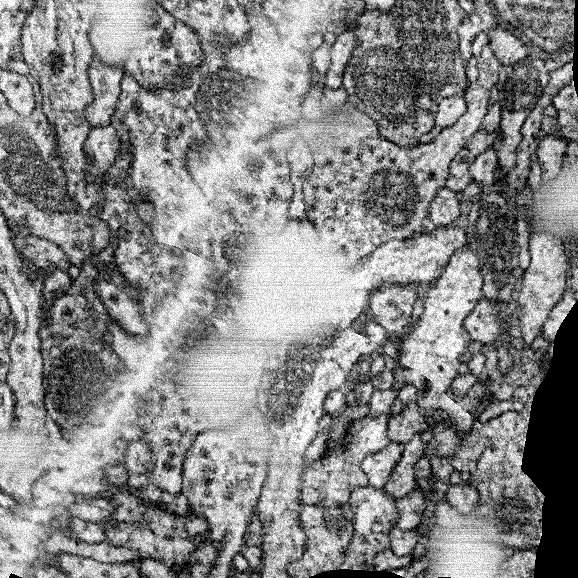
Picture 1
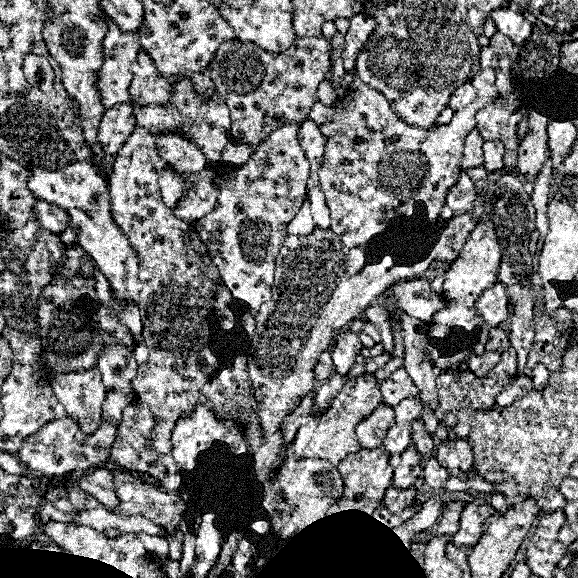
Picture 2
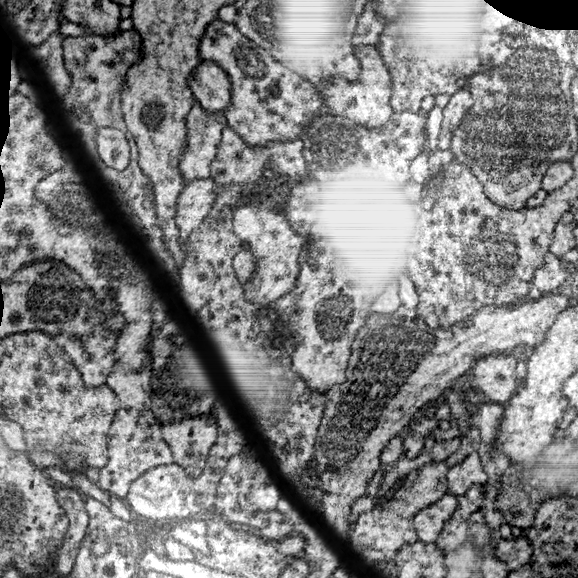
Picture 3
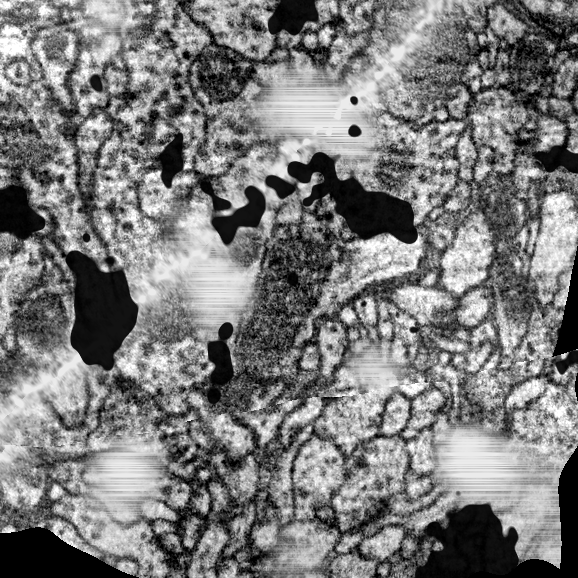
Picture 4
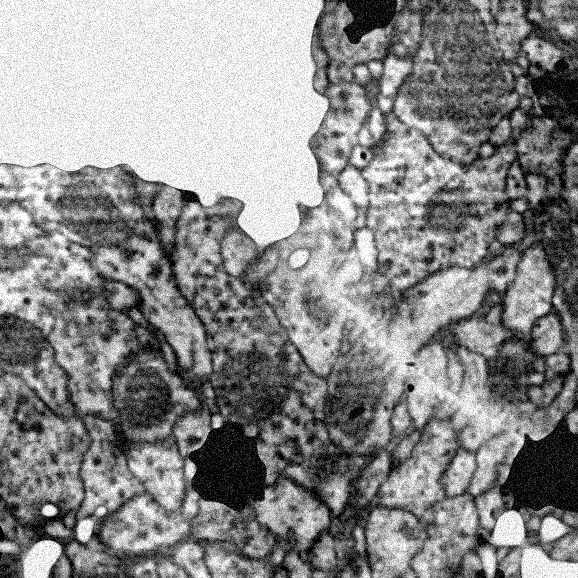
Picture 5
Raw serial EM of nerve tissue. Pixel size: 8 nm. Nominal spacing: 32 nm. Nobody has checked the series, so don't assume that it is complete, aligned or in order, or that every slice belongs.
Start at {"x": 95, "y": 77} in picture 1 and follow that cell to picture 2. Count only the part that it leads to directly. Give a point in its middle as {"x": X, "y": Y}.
{"x": 121, "y": 51}

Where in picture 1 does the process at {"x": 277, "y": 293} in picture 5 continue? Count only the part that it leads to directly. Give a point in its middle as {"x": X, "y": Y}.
{"x": 242, "y": 213}

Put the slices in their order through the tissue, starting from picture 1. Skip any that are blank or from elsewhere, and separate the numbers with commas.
1, 3, 2, 5, 4

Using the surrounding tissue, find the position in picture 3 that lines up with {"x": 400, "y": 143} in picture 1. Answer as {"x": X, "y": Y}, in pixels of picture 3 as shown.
{"x": 504, "y": 206}

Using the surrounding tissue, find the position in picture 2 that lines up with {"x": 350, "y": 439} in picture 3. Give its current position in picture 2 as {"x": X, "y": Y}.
{"x": 281, "y": 355}

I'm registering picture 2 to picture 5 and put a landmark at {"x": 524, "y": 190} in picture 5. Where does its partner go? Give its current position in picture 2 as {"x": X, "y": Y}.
{"x": 480, "y": 161}

